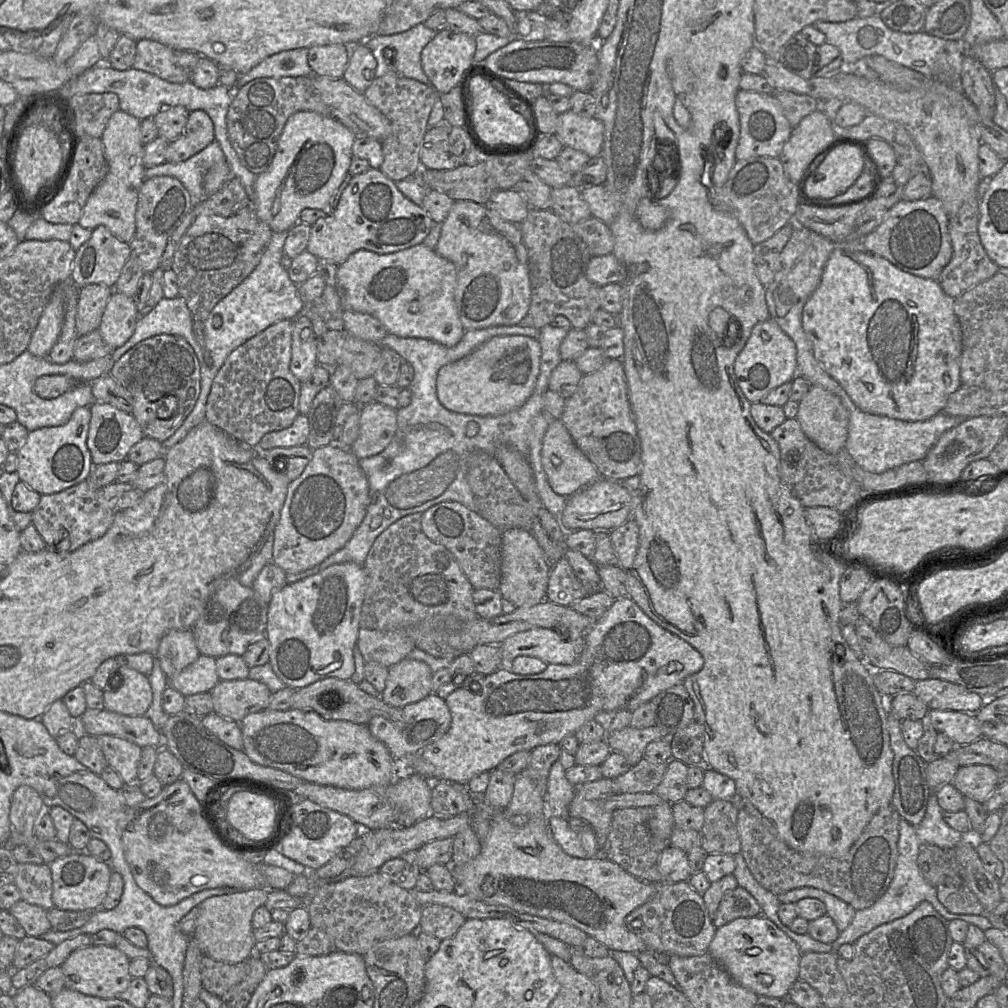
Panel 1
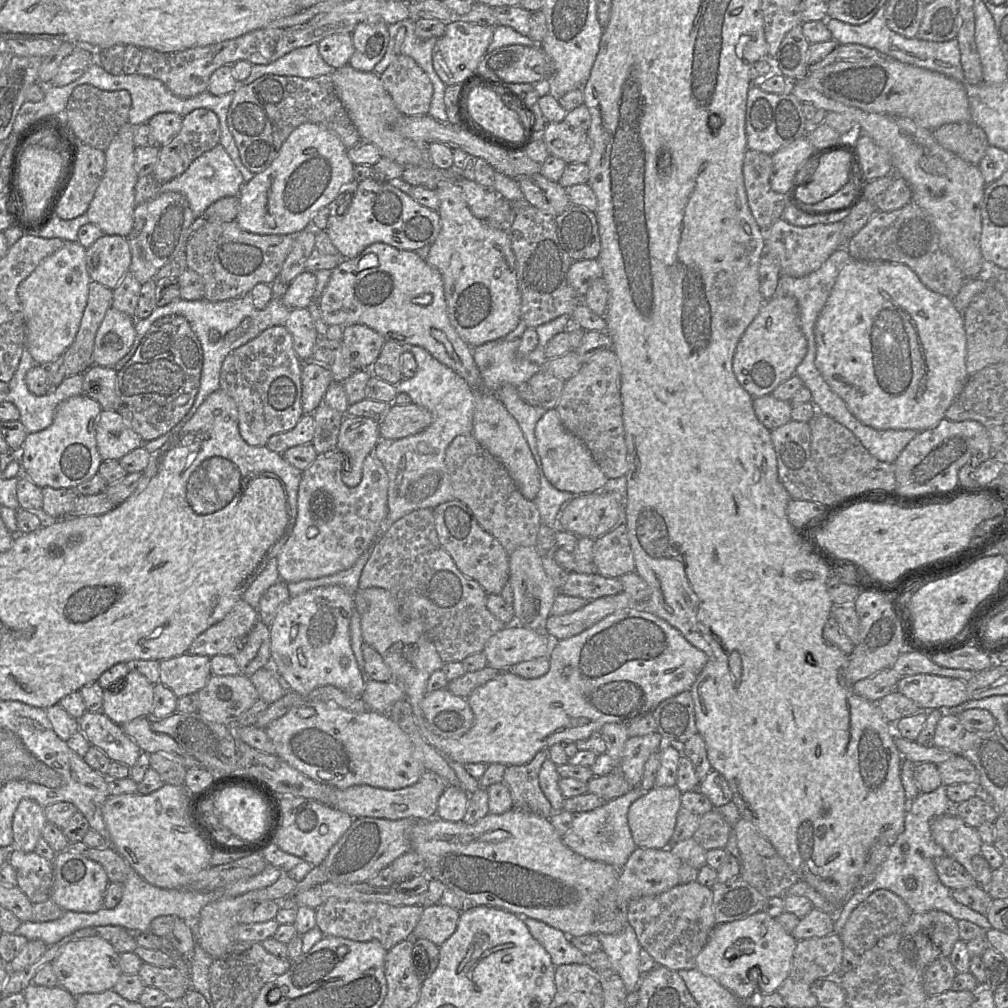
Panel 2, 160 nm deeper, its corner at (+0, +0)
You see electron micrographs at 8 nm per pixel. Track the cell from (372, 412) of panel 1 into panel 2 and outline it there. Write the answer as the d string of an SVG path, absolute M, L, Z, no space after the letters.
M414 403L391 404L388 413L379 422L380 439L395 440L417 434L432 422L430 412Z

